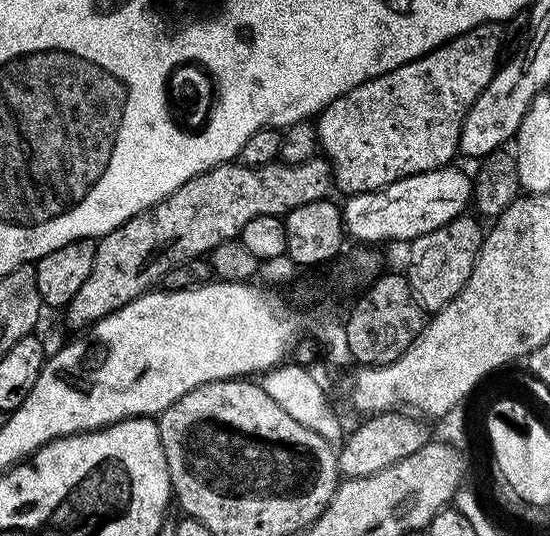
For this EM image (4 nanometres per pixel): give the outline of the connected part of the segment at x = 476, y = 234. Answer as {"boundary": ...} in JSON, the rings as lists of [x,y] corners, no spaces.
{"boundary":[[[471,214],[459,215],[451,219],[446,225],[426,233],[422,237],[411,240],[408,247],[408,271],[406,278],[413,295],[421,304],[433,303],[433,308],[439,309],[447,305],[451,299],[456,298],[466,285],[476,264],[478,244],[482,239],[481,220],[471,219]]]}

